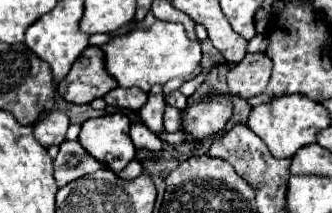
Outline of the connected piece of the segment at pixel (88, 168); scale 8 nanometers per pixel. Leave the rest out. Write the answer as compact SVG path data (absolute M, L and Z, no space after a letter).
M64 140L58 156L54 158L54 178L58 188L102 168L106 166L98 164L98 160L94 160L78 140Z

